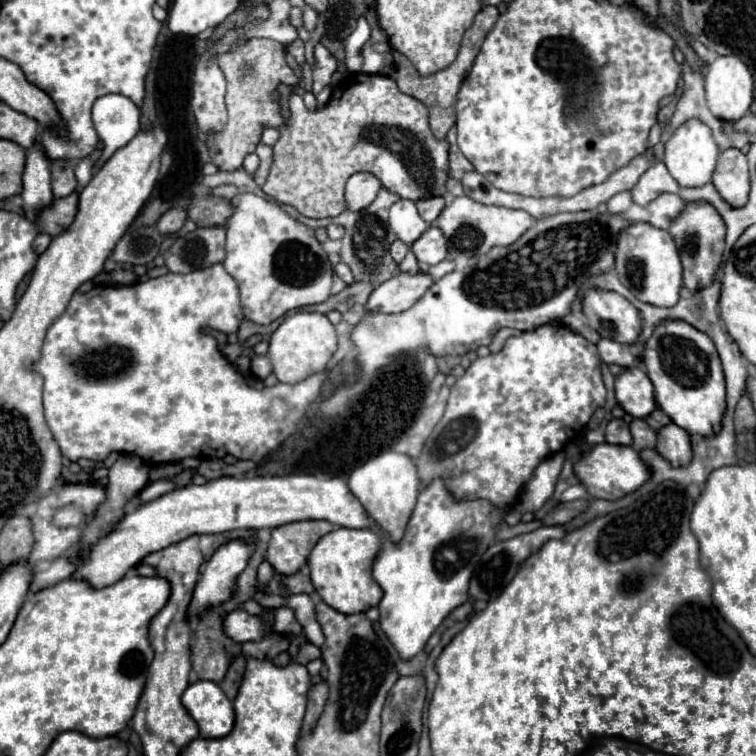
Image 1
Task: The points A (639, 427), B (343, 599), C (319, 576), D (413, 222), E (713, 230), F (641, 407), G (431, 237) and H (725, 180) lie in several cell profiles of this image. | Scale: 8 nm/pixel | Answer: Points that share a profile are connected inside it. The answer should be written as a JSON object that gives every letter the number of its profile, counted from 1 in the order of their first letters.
{"A":1,"B":2,"C":2,"D":3,"E":4,"F":5,"G":6,"H":7}

